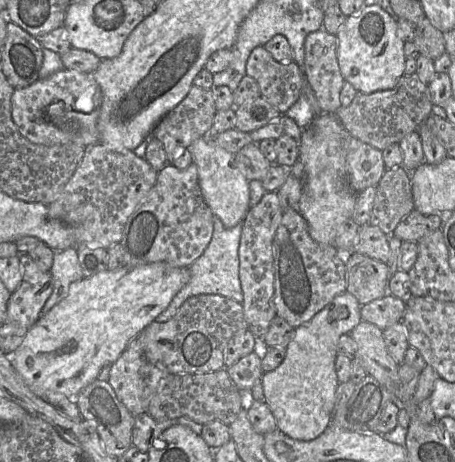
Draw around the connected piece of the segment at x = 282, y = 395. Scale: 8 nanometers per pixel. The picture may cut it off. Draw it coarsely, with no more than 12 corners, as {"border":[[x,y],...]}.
{"border":[[343,292],[295,328],[263,374],[277,428],[311,441],[332,423],[338,340],[361,321]]}

